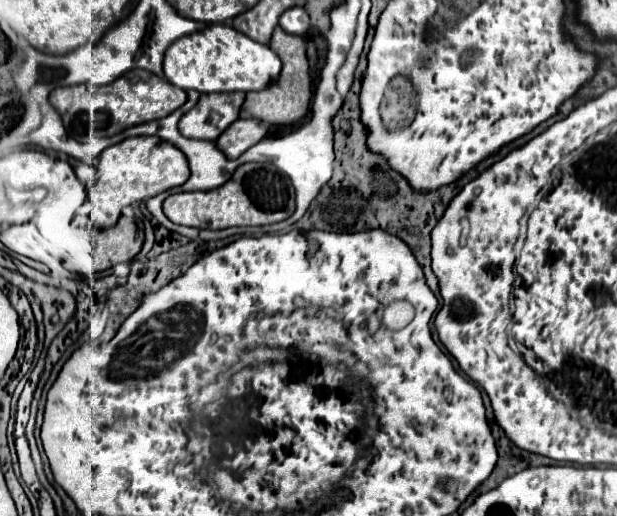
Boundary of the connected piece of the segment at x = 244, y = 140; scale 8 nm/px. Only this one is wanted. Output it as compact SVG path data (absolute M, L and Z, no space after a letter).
M235 120L219 138L217 146L227 158L239 158L247 148L257 144L267 134L267 124L261 120Z

